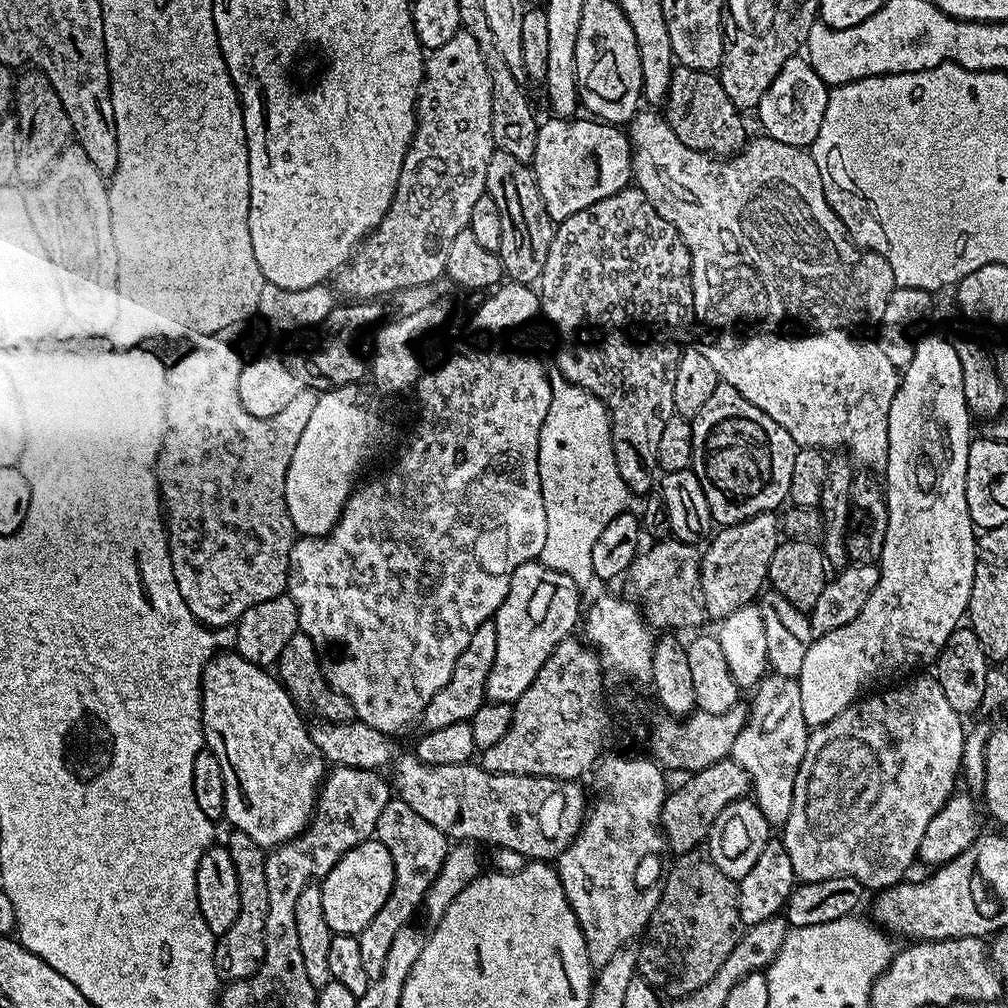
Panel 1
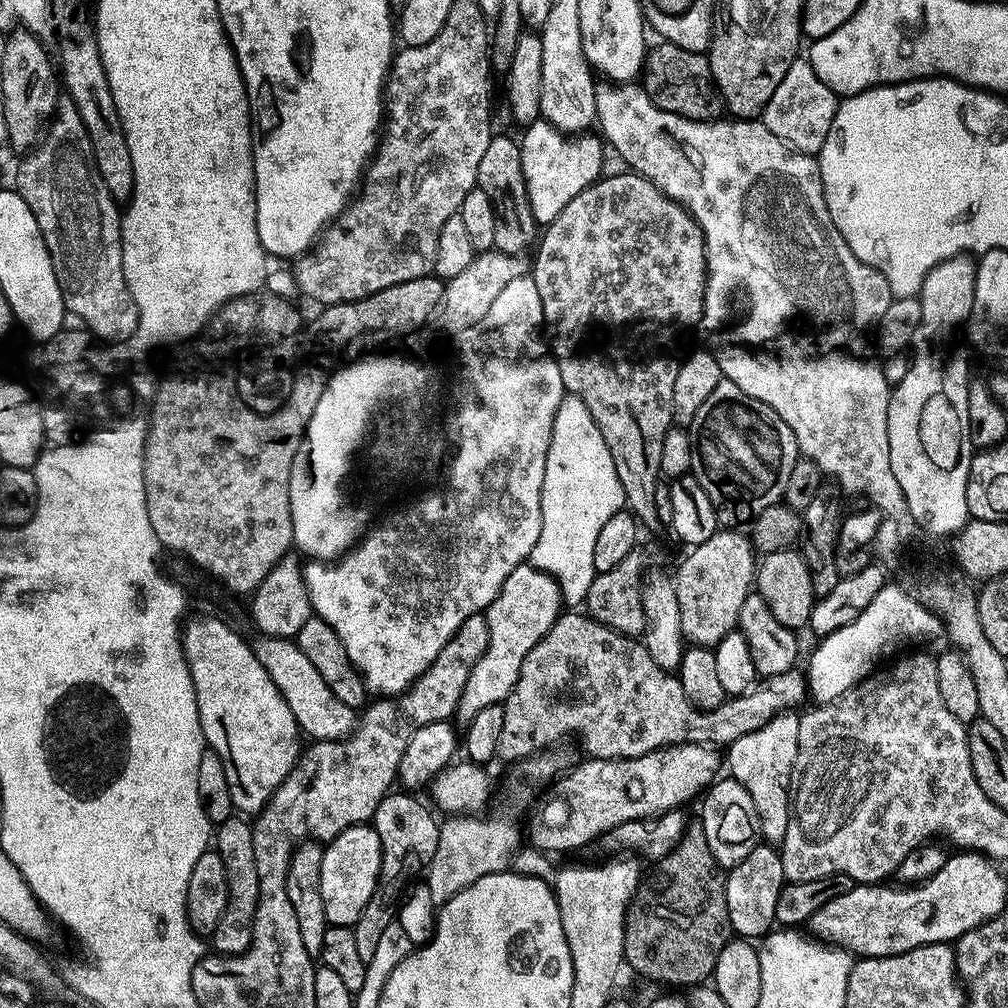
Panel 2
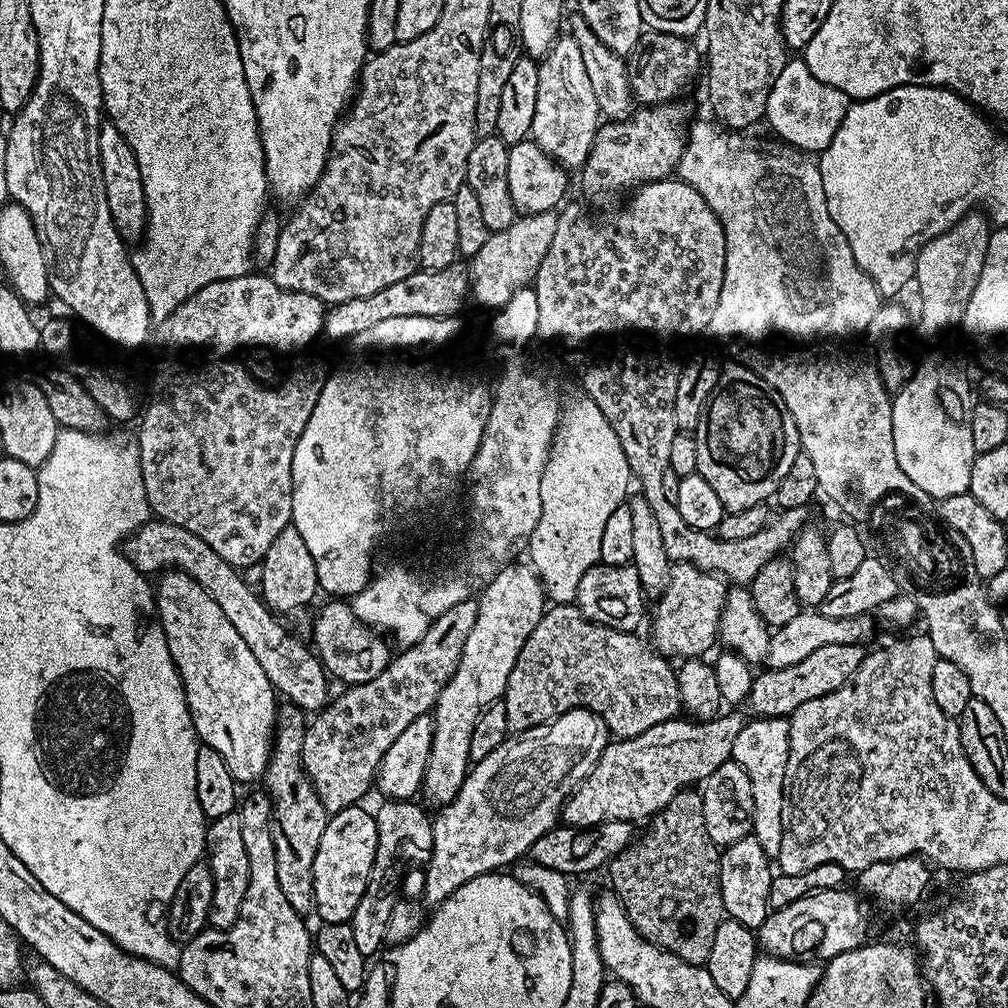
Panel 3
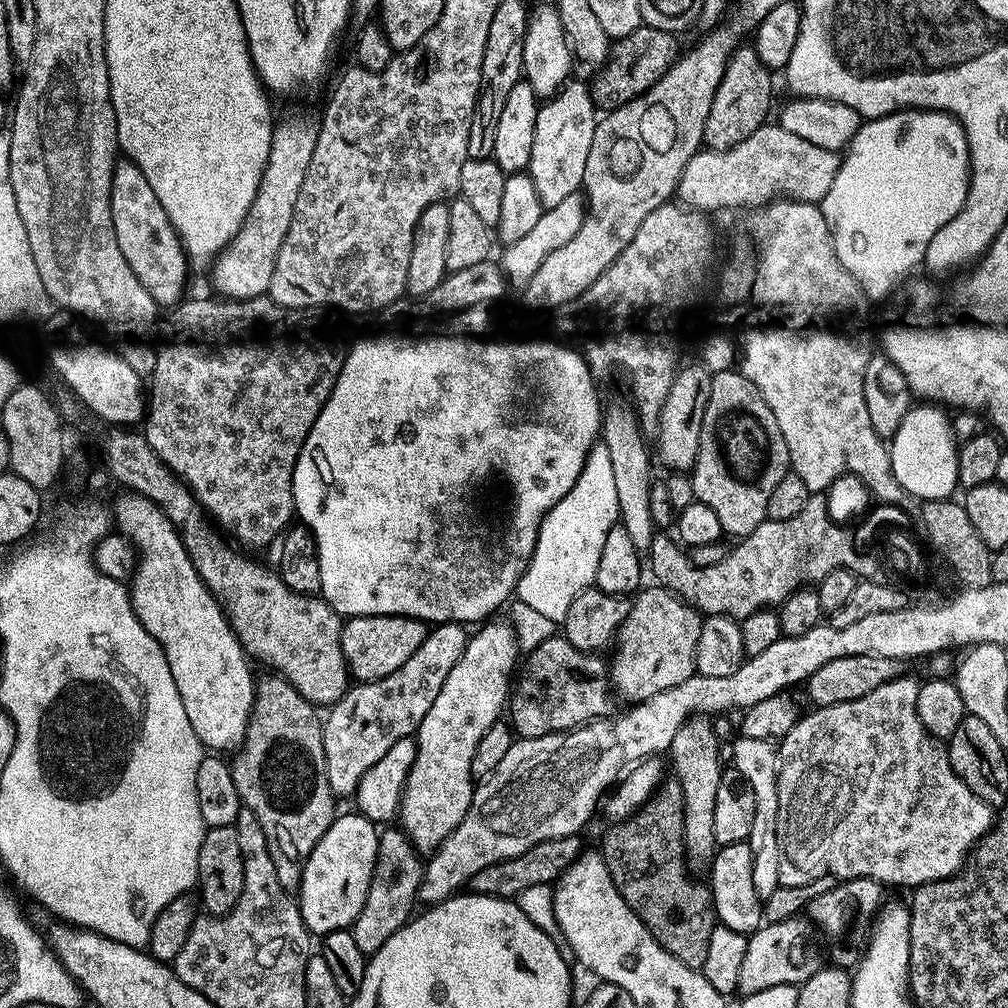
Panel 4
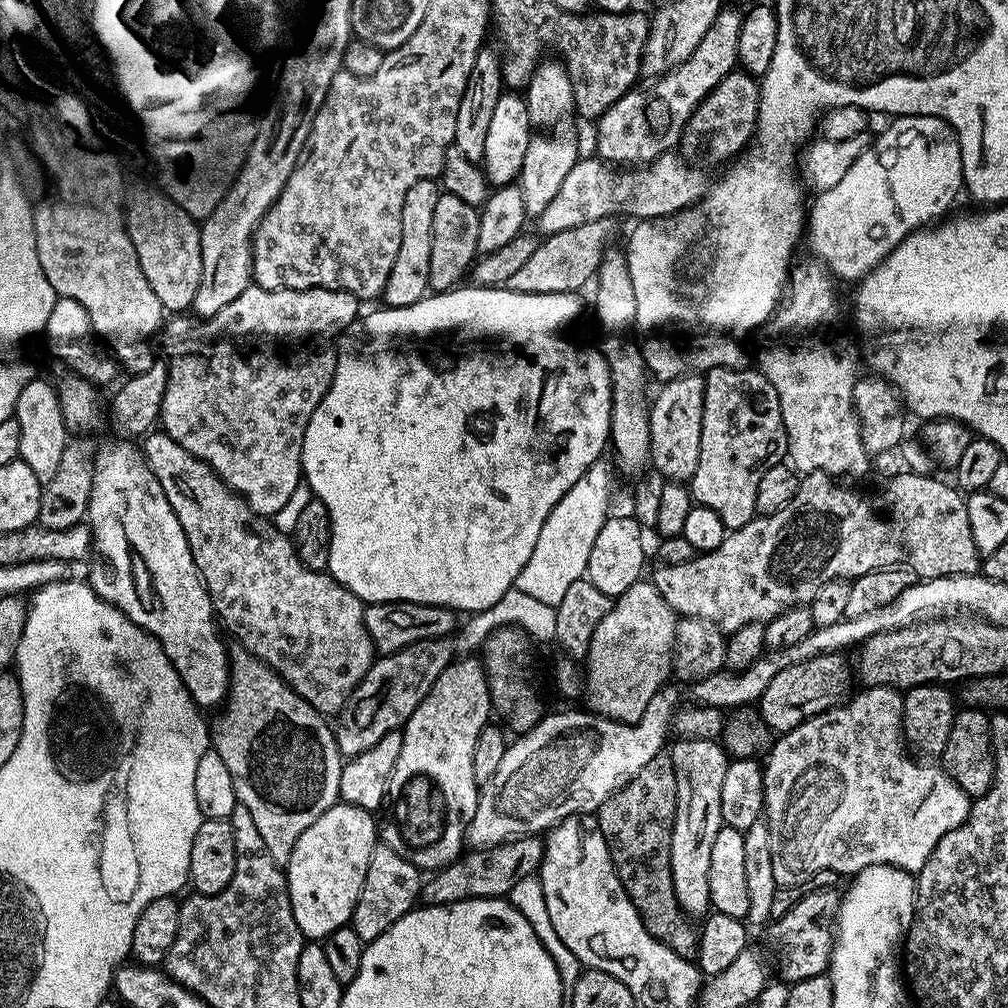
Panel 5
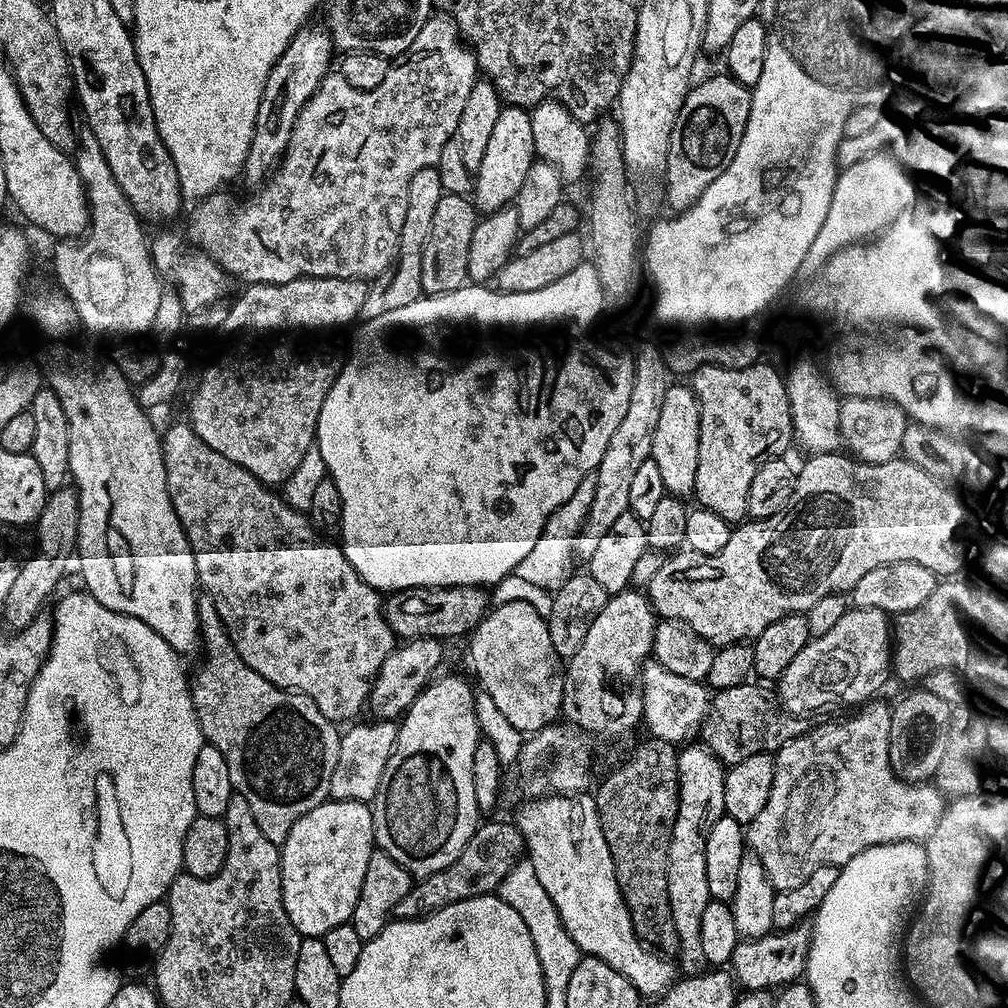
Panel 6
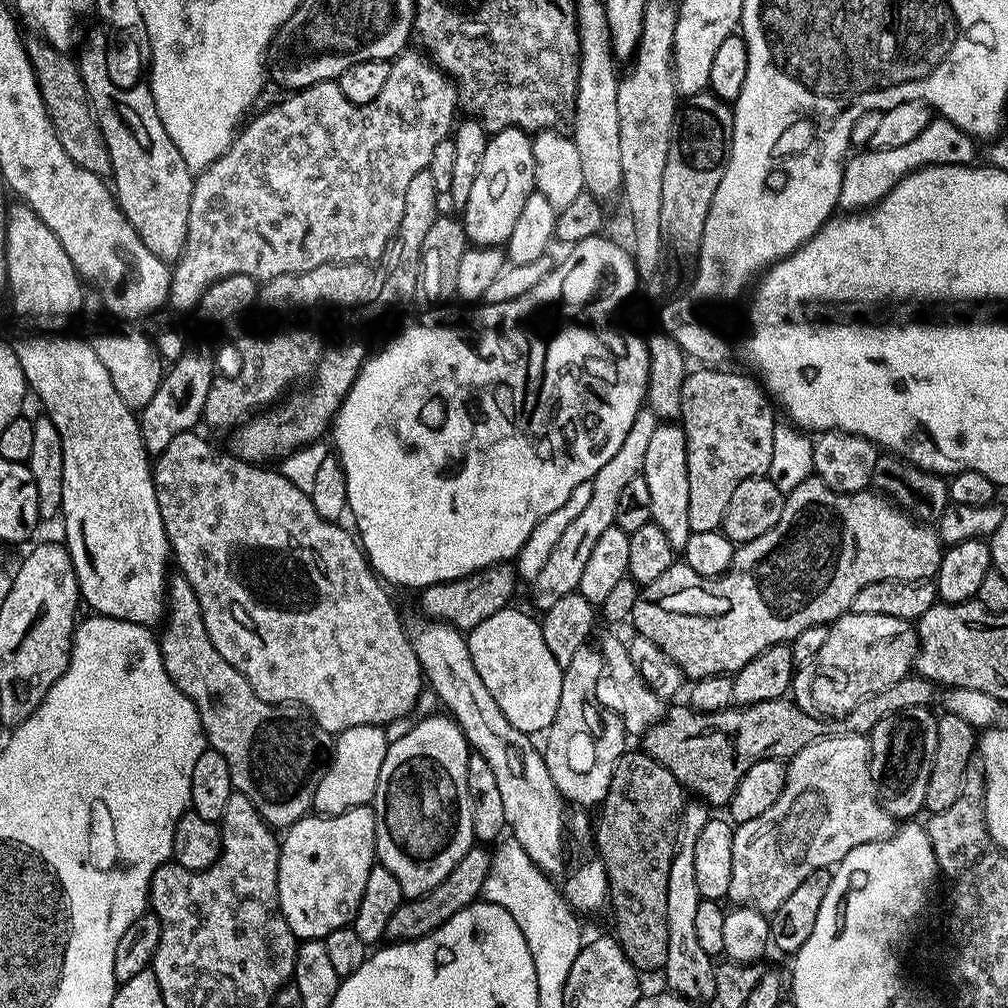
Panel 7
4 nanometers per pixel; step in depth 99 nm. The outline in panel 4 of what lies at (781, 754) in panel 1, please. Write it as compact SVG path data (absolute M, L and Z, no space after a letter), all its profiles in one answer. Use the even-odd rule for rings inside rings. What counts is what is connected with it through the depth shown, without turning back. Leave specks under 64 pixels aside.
M737 735L731 741L732 760L735 771L741 772L748 779L750 790L754 790L754 826L750 826L747 844L754 862L754 890L758 890L761 901L772 897L774 890L781 888L778 878L778 748L772 740L766 738L750 738Z

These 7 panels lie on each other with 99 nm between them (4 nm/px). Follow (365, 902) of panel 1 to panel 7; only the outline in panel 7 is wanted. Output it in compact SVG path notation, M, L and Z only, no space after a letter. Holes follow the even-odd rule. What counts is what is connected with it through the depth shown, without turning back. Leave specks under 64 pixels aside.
M371 807L346 810L337 816L309 814L287 829L280 840L278 898L282 914L297 941L323 940L334 930L351 925L358 902L362 902L362 890L366 890L366 877L375 863L376 813Z

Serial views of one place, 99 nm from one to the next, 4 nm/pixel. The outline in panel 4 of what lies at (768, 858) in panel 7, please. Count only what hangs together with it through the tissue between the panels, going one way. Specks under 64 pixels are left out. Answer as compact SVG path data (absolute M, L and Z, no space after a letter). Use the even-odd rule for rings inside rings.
M897 674L893 680L888 680L884 684L878 686L874 690L870 690L870 694L862 694L862 698L854 698L850 702L838 702L834 706L826 706L825 708L813 707L809 716L801 715L796 721L796 725L785 734L778 744L778 767L776 769L776 781L778 782L778 822L776 823L776 833L778 834L778 878L780 879L781 888L789 888L790 886L802 886L814 882L814 878L822 878L823 876L834 876L837 881L853 880L861 876L867 880L879 880L881 885L888 884L905 884L908 890L915 890L921 884L929 884L935 880L945 880L948 876L953 876L955 872L960 871L964 866L964 861L968 858L968 853L975 848L977 842L986 835L992 828L994 823L994 808L991 804L985 804L982 798L978 798L978 794L974 794L970 790L970 786L966 786L966 782L962 782L962 778L958 778L958 774L954 774L954 770L950 766L950 758L948 757L947 747L941 741L929 736L928 731L922 726L922 718L918 718L918 690L921 681L915 680L912 676L904 676Z

